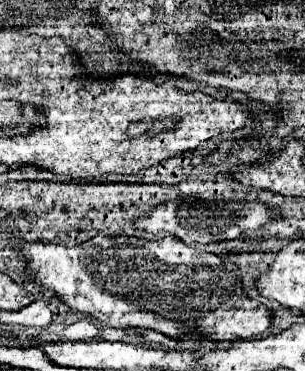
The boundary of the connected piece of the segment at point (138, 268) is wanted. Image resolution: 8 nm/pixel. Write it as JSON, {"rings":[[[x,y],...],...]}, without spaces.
{"rings":[[[163,237],[159,241],[145,241],[145,245],[111,245],[99,247],[93,241],[63,247],[53,243],[27,243],[19,249],[29,265],[29,273],[37,275],[37,283],[45,289],[57,293],[73,311],[93,315],[101,325],[107,327],[149,327],[171,339],[179,337],[185,329],[201,329],[211,339],[233,341],[233,339],[253,339],[261,337],[271,327],[273,313],[259,301],[249,299],[237,285],[235,273],[239,271],[235,263],[223,261],[213,253],[197,251],[177,237]]]}

